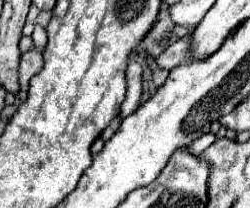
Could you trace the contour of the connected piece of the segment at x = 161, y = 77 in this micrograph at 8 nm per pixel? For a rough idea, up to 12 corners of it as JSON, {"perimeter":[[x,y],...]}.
{"perimeter":[[153,57],[147,59],[157,88],[168,78],[169,71],[159,69]]}

